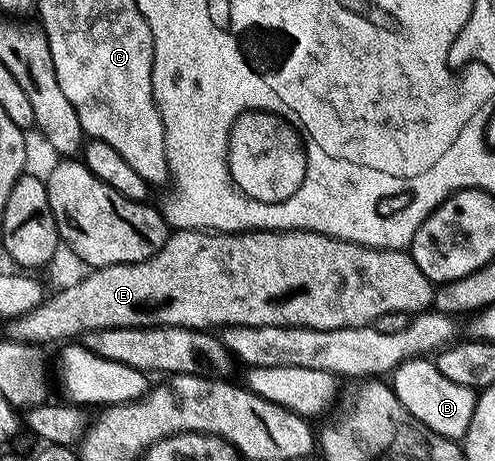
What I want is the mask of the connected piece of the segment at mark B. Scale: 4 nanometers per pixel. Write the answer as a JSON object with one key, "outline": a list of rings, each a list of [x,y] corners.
{"outline":[[[415,358],[399,366],[390,375],[390,386],[406,409],[422,421],[423,425],[428,425],[434,433],[460,441],[470,429],[477,392],[466,385],[454,385],[454,381],[442,377],[431,358]]]}

